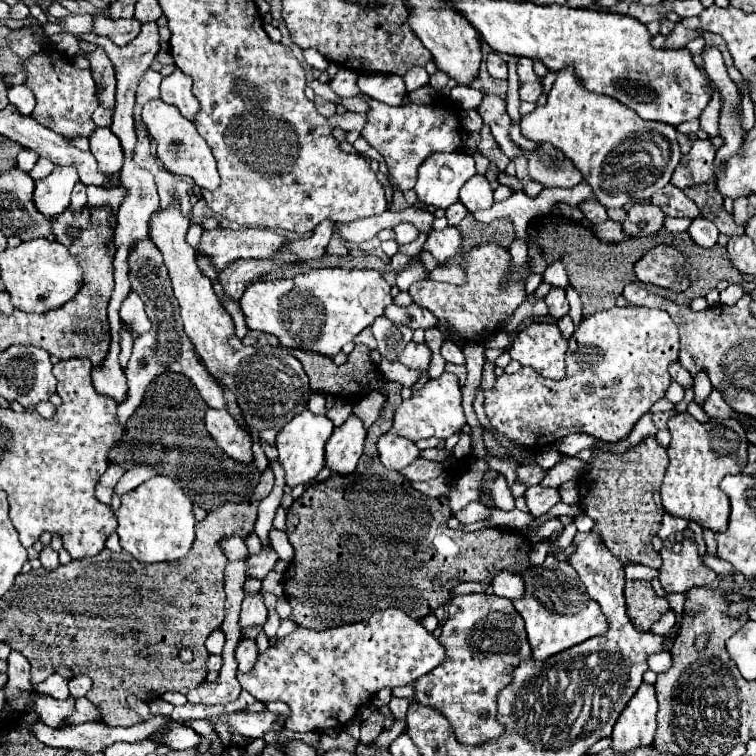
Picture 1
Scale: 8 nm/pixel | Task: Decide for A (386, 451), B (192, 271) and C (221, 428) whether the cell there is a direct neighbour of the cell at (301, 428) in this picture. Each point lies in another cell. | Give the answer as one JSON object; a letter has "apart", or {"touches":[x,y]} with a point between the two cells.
{"A":"apart","B":{"touches":[291,419]},"C":"apart"}

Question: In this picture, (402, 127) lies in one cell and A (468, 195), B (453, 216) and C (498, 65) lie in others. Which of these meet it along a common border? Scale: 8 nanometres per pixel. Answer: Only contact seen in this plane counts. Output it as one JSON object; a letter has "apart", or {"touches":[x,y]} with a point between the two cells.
{"A":"apart","B":"apart","C":"apart"}

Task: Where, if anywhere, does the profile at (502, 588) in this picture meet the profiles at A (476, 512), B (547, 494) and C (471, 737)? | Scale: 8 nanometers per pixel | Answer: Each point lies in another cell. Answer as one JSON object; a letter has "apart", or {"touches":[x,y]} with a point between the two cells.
{"A":"apart","B":"apart","C":{"touches":[503,597]}}

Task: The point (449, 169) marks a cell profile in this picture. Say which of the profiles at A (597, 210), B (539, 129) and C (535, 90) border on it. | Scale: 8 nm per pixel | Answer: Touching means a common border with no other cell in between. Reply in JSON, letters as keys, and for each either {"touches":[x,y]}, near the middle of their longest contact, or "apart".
{"A":"apart","B":"apart","C":"apart"}

